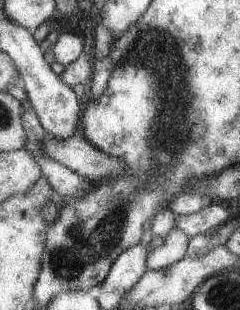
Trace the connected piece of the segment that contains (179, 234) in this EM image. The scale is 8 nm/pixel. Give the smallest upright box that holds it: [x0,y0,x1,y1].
[147,227,192,270]

